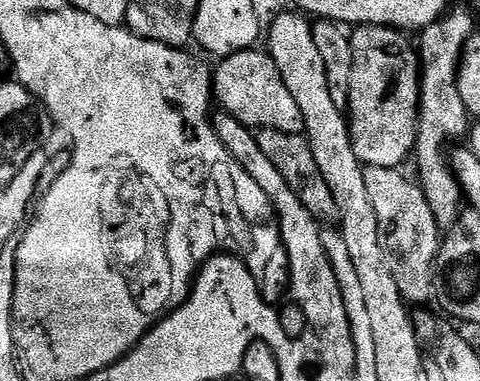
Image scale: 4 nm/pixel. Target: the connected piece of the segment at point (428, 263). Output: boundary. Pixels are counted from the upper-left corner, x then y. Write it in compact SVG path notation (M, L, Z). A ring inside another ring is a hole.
M398 168L364 169L364 184L376 208L376 220L380 224L380 244L384 248L384 260L392 268L396 288L400 288L403 298L410 304L426 304L435 297L434 261L440 245L440 227L421 185L413 177L405 178Z

